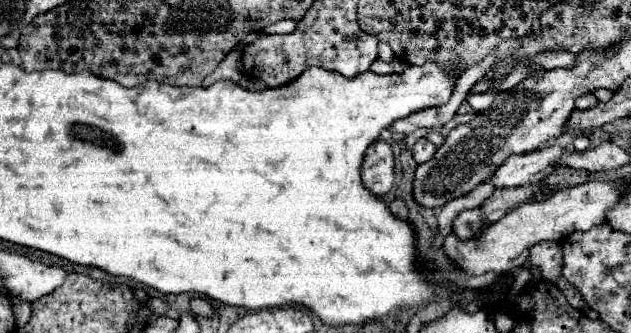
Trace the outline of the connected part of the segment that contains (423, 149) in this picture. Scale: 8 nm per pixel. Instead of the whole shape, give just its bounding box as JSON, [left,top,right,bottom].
[411,139,437,163]

